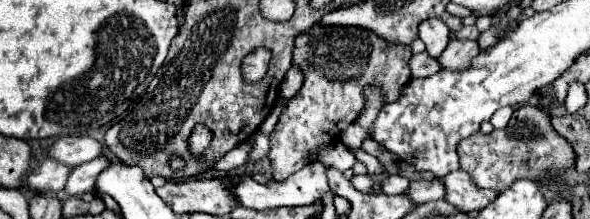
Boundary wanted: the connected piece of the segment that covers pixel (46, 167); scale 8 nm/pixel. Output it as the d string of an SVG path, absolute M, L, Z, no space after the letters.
M45 160L39 168L27 174L27 186L37 192L61 192L65 188L65 180L69 178L71 168L65 164L57 164L55 160Z

